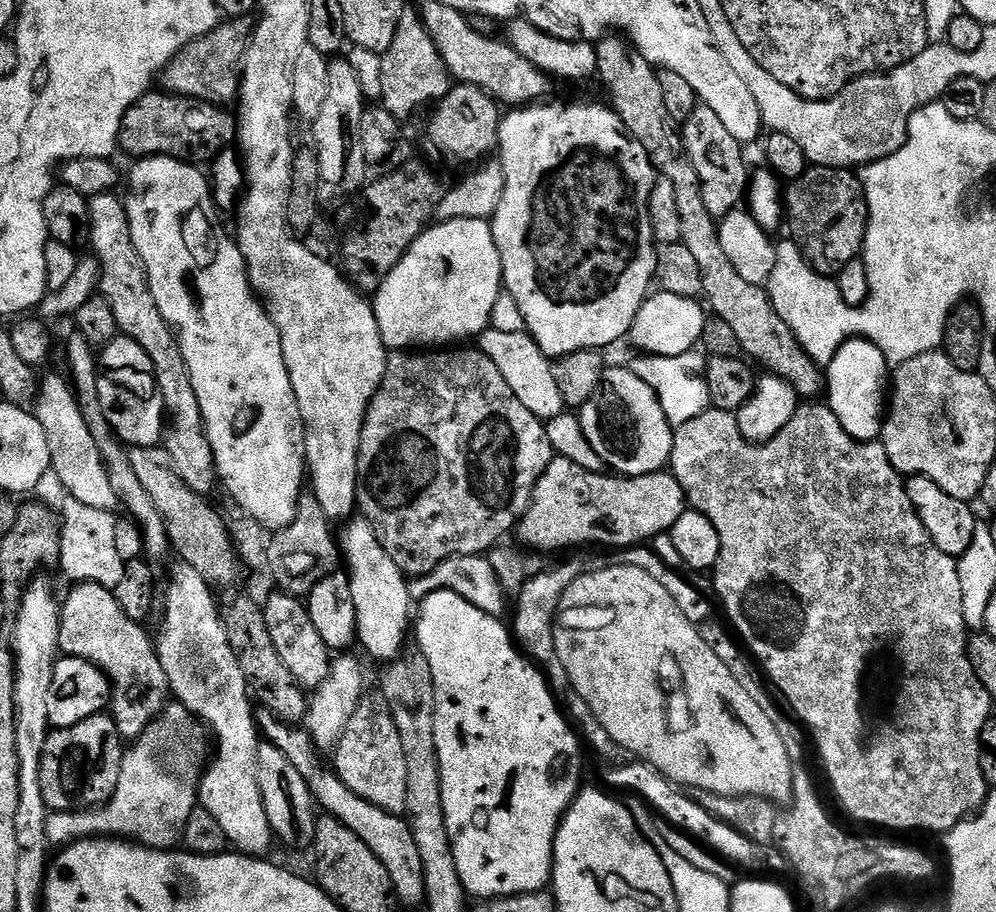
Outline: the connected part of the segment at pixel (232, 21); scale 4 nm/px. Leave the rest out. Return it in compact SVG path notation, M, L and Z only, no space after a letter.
M251 15L228 18L217 23L214 30L210 30L202 38L188 44L164 68L162 73L163 91L171 92L173 96L188 96L192 100L201 100L217 106L235 105L240 95L240 81L244 74L244 55L248 49L248 43L252 40L253 27L254 20Z

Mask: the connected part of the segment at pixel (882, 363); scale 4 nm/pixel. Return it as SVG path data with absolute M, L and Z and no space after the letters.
M863 338L848 340L836 351L832 361L826 365L826 403L838 422L842 422L842 430L846 430L850 438L865 442L881 439L889 384L888 359L870 341Z

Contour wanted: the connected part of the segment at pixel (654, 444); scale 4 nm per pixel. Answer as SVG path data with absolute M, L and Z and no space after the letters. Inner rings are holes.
M605 367L599 390L592 395L590 402L586 402L579 409L578 419L586 434L586 442L590 442L594 454L598 454L601 465L608 467L609 464L612 467L609 469L621 477L631 478L659 472L672 459L674 426L666 418L654 390L650 390L650 386L646 386L646 382L642 382L642 378L638 378L638 374L634 374L631 367Z

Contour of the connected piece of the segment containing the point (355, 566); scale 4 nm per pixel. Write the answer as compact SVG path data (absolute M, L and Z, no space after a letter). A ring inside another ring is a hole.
M352 518L343 525L344 537L341 535L338 540L339 547L342 549L342 560L346 565L350 582L350 590L354 594L354 610L356 611L356 639L359 647L364 647L376 660L383 662L399 661L405 651L404 639L410 636L410 616L408 611L413 611L414 601L408 593L408 583L402 570L394 566L394 558L386 554L382 542L378 538L376 531L372 529L369 520L363 518Z

